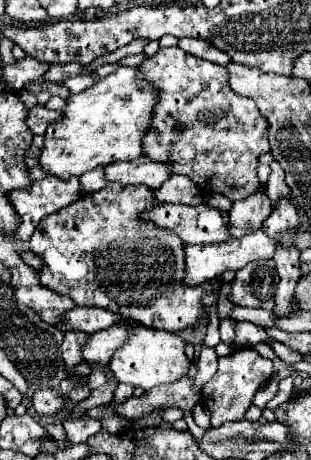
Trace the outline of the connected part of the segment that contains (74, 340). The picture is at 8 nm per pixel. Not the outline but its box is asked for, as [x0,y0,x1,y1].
[64,330,92,374]

